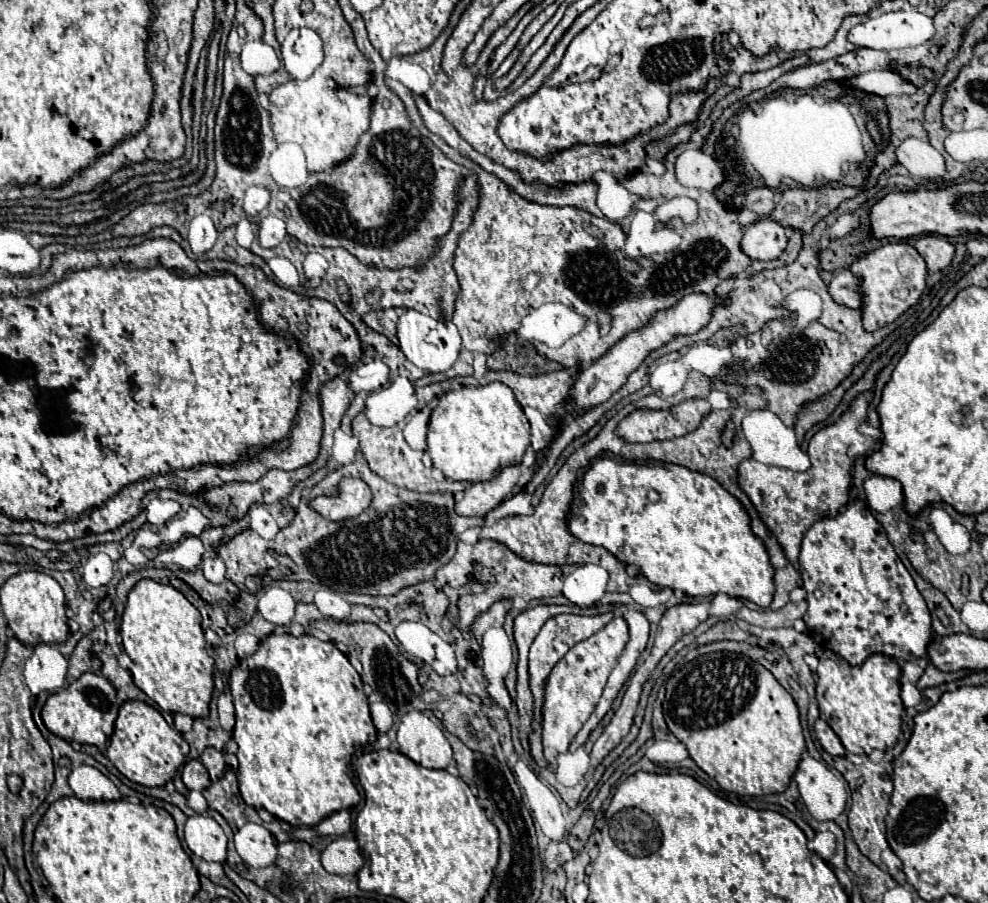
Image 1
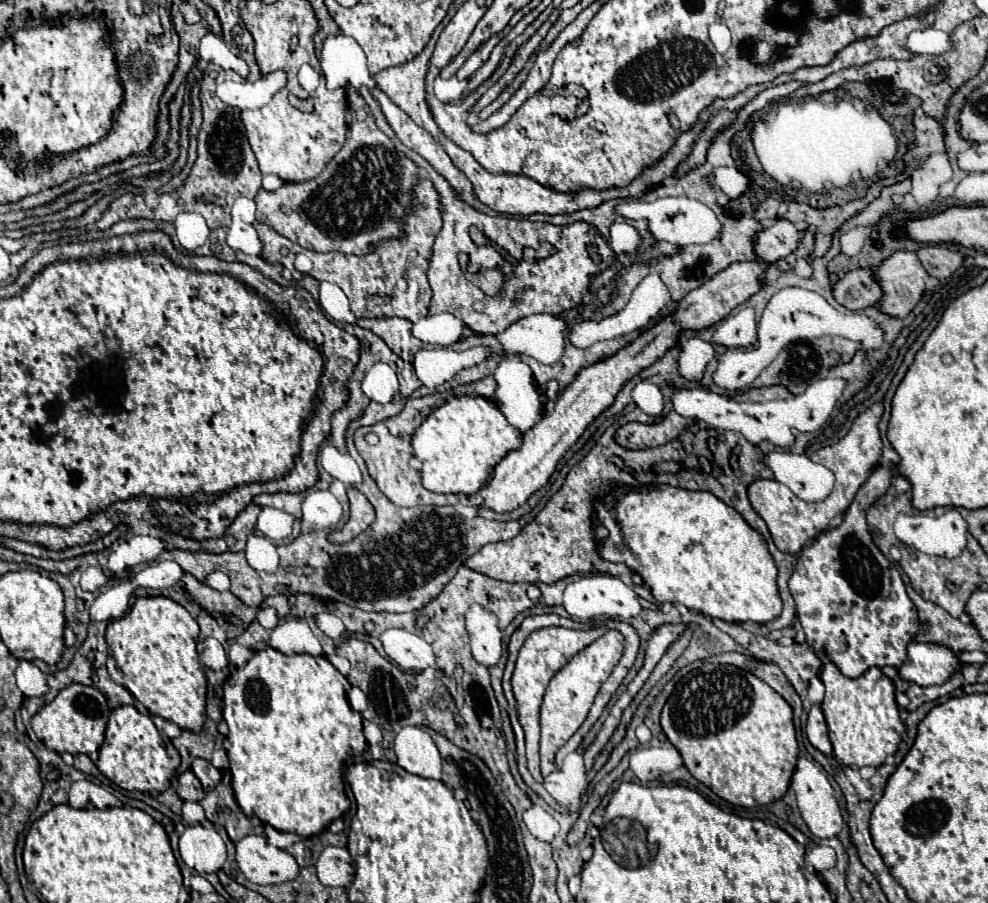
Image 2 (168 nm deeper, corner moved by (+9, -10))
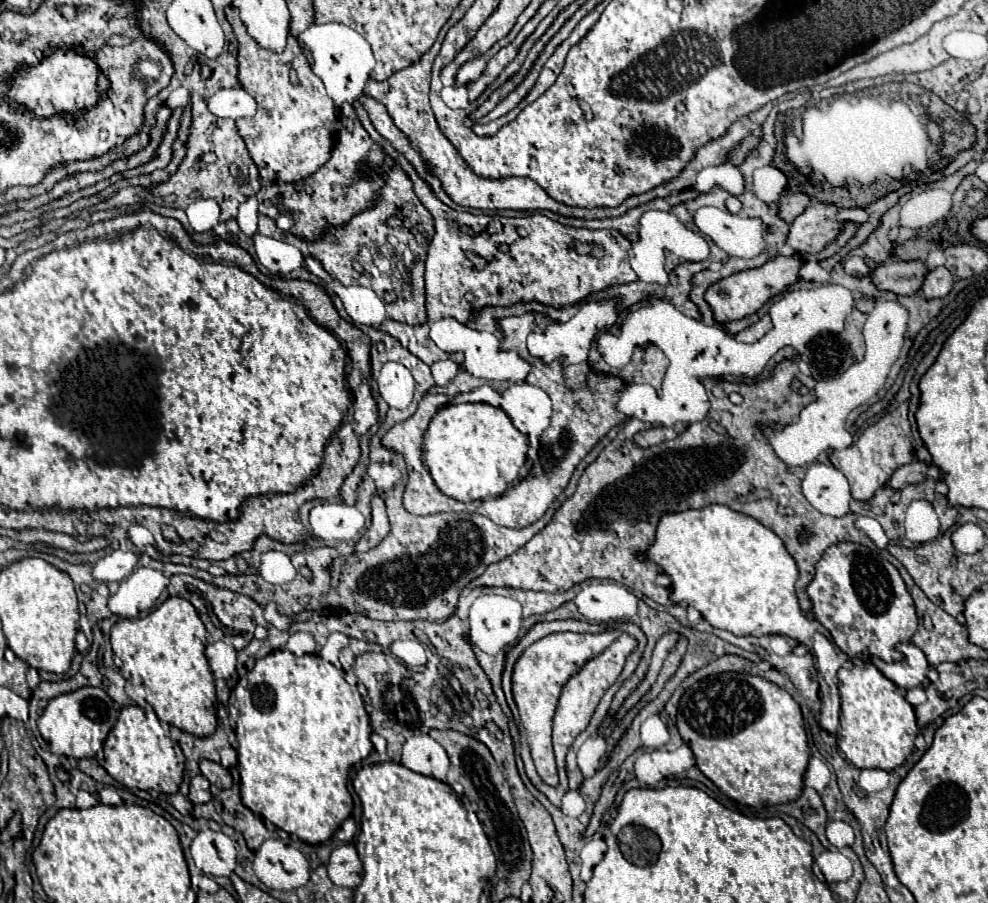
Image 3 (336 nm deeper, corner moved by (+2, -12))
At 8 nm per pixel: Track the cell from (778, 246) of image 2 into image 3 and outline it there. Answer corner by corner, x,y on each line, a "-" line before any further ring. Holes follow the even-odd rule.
812,203
790,225
788,245
796,253
820,253
842,231
844,221
838,221
838,213
840,209
834,203

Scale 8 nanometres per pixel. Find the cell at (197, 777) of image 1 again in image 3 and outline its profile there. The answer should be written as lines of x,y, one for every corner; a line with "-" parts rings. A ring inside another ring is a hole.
196,775
190,781
190,795
188,797
190,797
192,803
208,803
212,799
210,781
204,775

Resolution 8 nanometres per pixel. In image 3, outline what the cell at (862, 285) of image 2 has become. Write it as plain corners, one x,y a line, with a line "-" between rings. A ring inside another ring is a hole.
890,259
888,263
874,267
874,283
878,289
892,291
896,295
914,295
920,291
928,271
932,271
932,267
924,261

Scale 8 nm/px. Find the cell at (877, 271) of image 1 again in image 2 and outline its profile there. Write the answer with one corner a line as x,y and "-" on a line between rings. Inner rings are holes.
895,251
873,269
873,277
877,277
883,291
877,303
879,311
889,317
905,319
919,303
925,291
925,277
929,275
913,251

